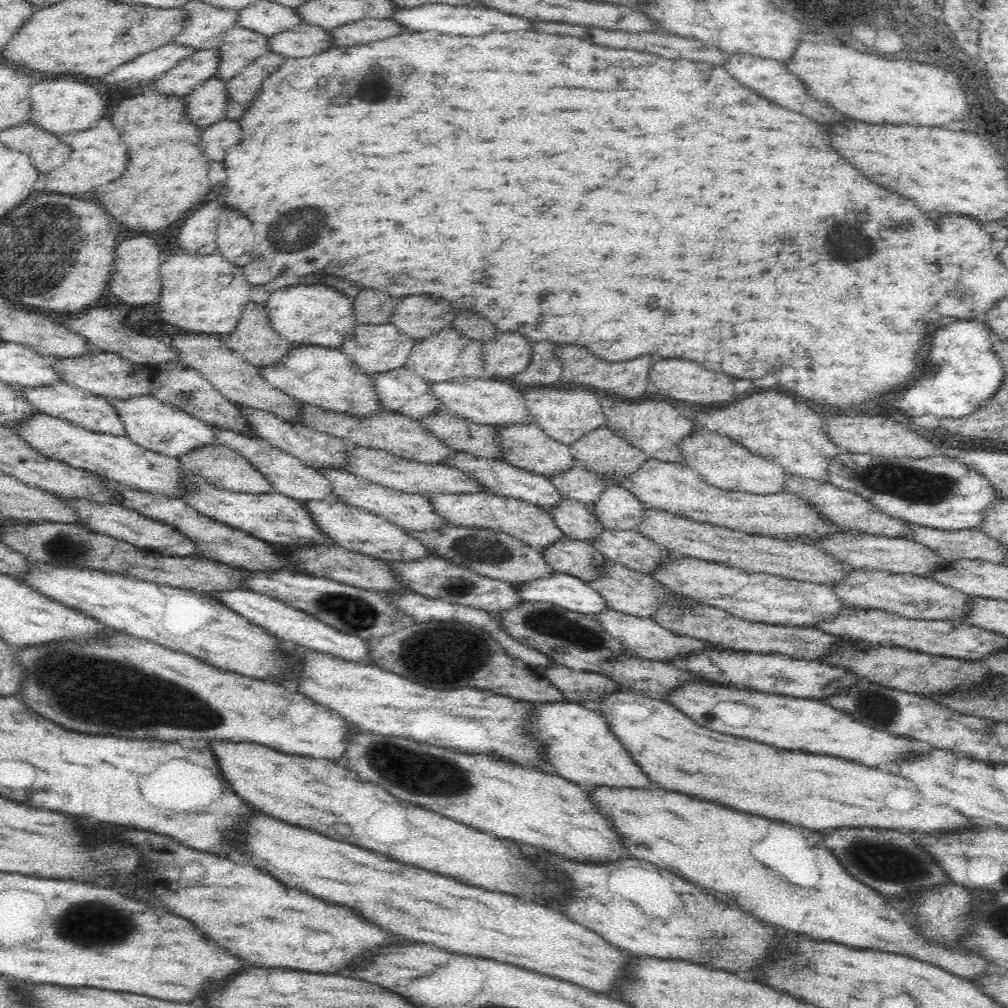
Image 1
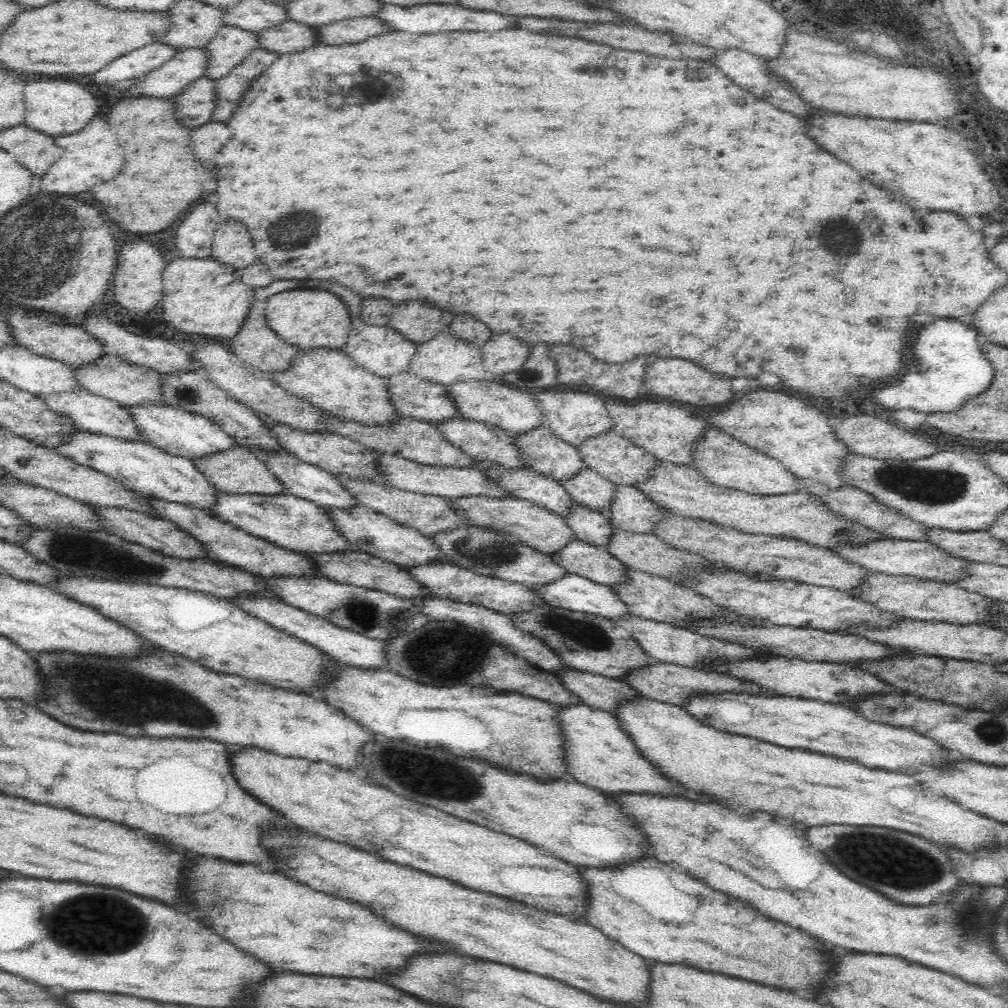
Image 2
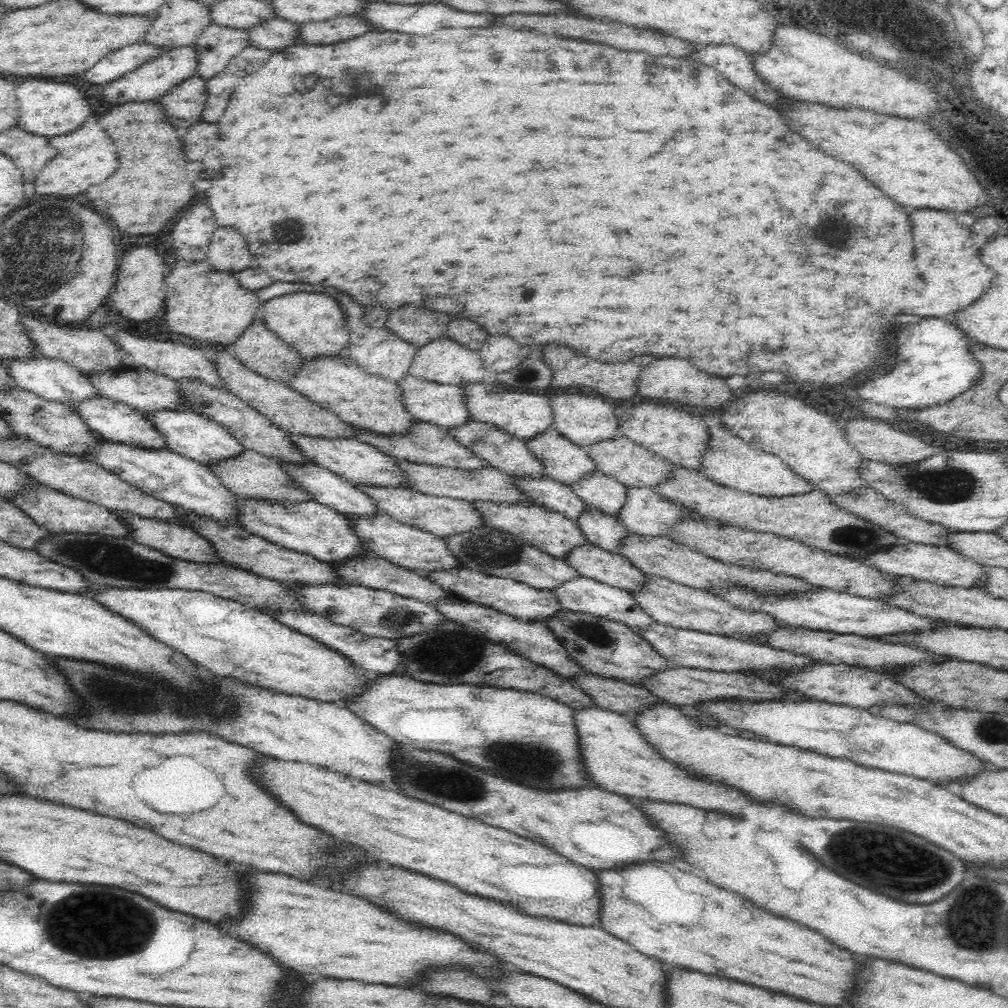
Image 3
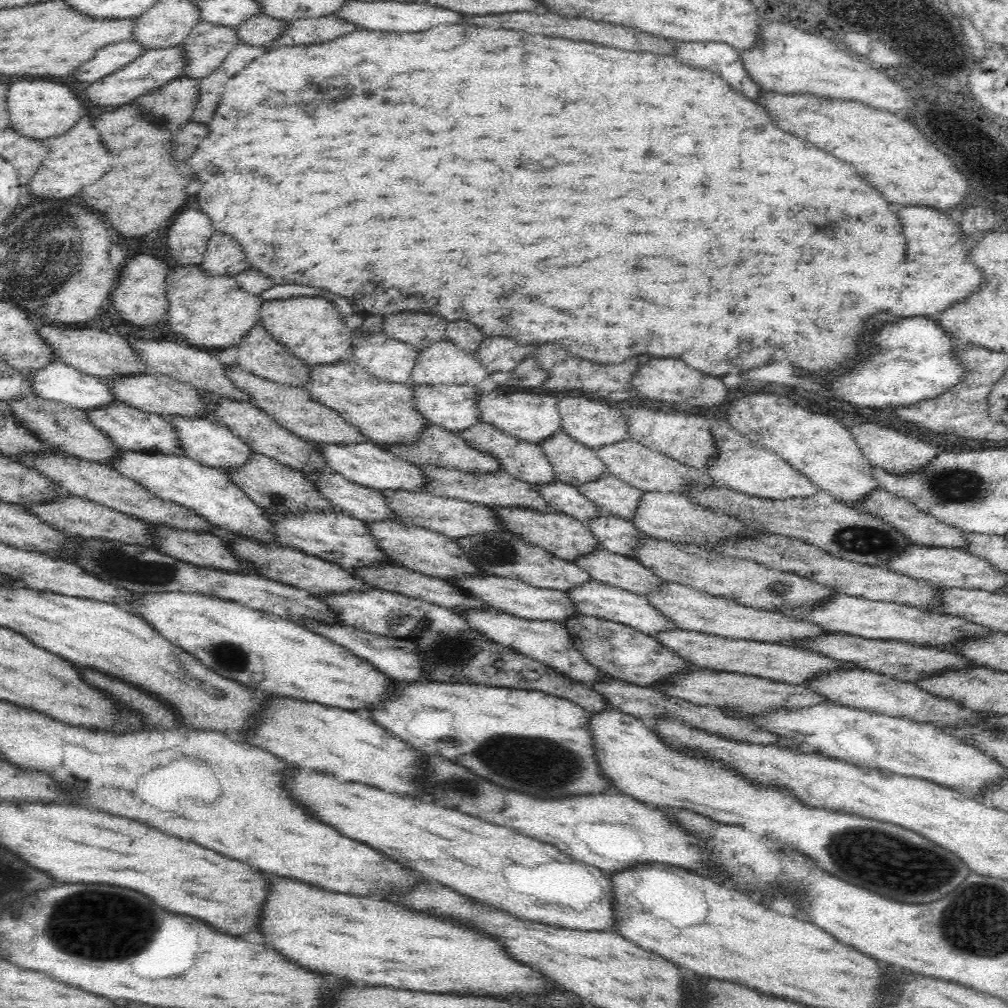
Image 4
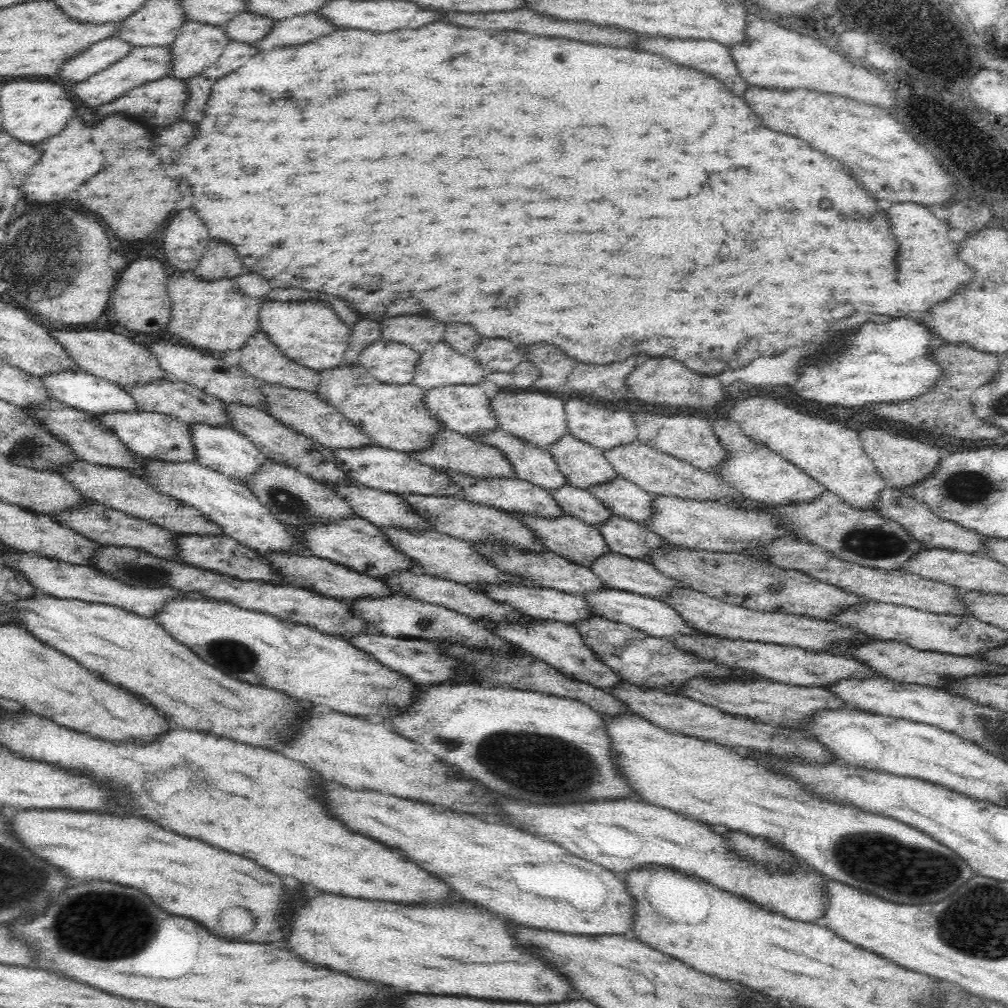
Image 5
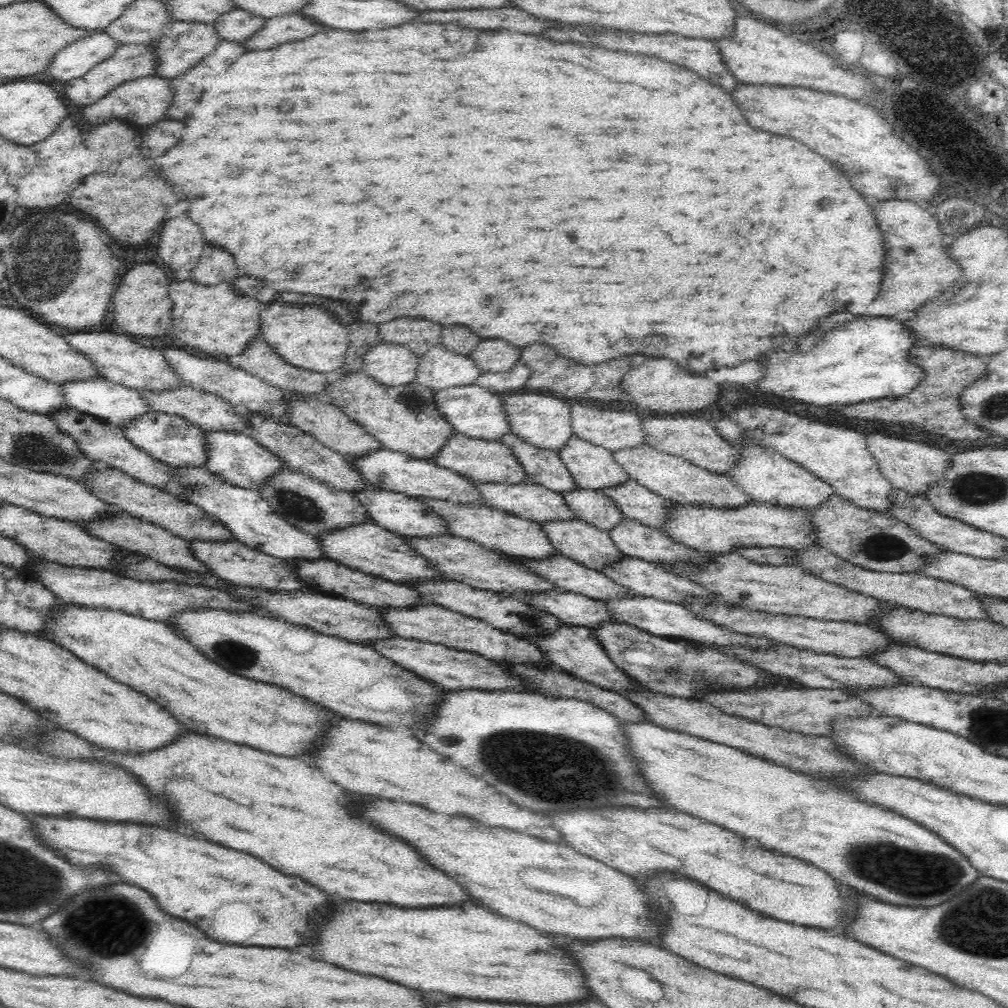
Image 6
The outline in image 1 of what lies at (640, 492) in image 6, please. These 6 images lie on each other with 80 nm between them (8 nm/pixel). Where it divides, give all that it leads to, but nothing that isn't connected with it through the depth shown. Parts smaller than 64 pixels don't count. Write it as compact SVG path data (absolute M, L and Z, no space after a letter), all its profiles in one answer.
M580 465L572 466L564 472L554 472L546 479L556 487L562 498L581 502L589 508L608 485L601 476Z

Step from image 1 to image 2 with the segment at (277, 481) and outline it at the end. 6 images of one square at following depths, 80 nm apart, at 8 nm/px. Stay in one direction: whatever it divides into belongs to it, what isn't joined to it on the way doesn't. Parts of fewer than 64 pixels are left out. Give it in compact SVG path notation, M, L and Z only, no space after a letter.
M246 446L245 448L254 453L258 457L258 461L262 461L270 469L270 472L274 473L274 477L284 487L284 493L313 502L319 506L350 508L350 506L357 505L356 499L340 485L340 481L331 472L311 464L302 463L298 460L298 457L284 449L262 450L259 446Z

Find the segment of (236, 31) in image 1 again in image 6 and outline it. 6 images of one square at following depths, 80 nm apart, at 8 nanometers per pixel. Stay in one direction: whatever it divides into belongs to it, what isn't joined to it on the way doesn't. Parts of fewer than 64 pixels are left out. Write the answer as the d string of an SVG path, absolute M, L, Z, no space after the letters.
M174 21L168 28L167 33L151 45L155 48L157 69L155 74L166 79L175 79L180 74L186 74L190 68L200 64L206 56L215 53L221 38L218 36L216 27L201 22Z

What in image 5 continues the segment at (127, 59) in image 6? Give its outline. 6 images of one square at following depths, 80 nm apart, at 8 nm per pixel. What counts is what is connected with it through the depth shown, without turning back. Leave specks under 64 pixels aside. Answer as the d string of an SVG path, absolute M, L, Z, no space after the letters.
M170 46L161 47L134 47L132 52L125 59L116 63L92 77L92 80L86 80L75 86L74 94L77 94L81 101L89 106L103 106L112 104L112 100L123 97L130 89L134 87L170 77L170 71L173 67L173 55Z

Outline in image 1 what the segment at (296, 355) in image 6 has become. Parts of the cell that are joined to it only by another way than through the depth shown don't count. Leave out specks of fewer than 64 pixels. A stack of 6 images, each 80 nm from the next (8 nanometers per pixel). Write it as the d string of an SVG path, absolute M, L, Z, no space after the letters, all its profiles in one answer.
M324 284L284 287L273 292L265 303L274 331L292 344L338 348L349 329L357 324L352 300L338 289Z

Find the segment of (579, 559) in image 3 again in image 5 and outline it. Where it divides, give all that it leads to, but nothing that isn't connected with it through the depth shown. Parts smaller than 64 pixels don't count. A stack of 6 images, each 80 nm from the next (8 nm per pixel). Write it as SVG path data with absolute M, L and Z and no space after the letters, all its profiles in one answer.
M612 552L594 558L586 567L598 576L606 588L633 592L655 599L664 596L670 588L683 586L676 580L663 576L646 560L628 558Z

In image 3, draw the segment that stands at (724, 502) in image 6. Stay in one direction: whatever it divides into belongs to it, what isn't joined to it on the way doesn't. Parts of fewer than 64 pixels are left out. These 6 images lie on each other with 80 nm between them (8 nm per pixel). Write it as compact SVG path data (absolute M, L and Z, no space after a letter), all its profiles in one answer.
M619 435L589 445L586 448L586 453L594 462L595 470L602 471L606 476L618 481L625 487L656 486L670 476L670 468L672 468L670 462L660 457L660 455L633 444L628 438Z

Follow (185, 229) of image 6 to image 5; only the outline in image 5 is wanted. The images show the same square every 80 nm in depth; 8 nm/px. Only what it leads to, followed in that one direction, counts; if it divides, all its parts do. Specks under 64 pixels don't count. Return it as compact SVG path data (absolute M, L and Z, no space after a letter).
M182 210L168 224L164 252L174 266L180 270L190 270L202 260L208 238L208 228L196 216L196 212Z

